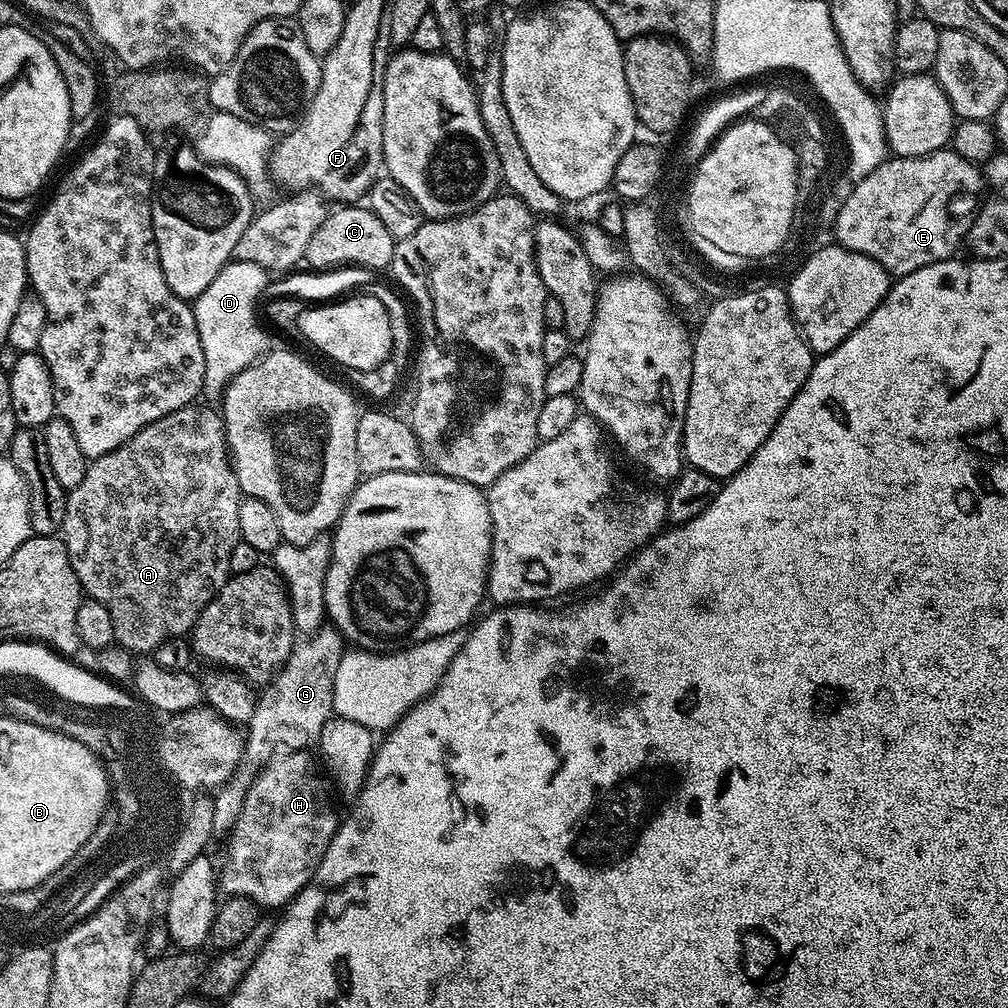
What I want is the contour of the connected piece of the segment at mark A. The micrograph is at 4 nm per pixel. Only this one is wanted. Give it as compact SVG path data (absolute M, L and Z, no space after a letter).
M193 402L182 410L174 410L158 418L158 422L150 422L150 426L138 430L134 438L118 446L118 450L110 450L110 454L102 454L91 461L86 470L86 478L82 478L78 486L70 489L67 498L62 539L68 551L70 566L74 566L74 574L78 578L83 595L106 606L106 610L110 613L110 622L114 622L116 644L133 654L139 652L152 654L158 646L162 646L162 642L187 637L204 607L218 595L224 583L228 581L230 550L234 550L234 546L241 539L238 530L238 506L242 493L228 455L228 443L224 440L223 415L217 409L215 412L212 408L203 408L200 402Z

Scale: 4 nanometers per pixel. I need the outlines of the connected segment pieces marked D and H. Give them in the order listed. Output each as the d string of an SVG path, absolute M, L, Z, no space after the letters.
M233 259L194 301L198 338L202 338L205 397L219 401L225 386L269 351L268 336L256 321L256 299L264 292L269 273L254 262Z
M307 751L288 752L273 759L248 787L242 814L230 833L232 842L228 848L228 862L218 878L219 887L223 891L225 888L228 896L245 896L260 905L261 909L280 910L291 904L293 898L303 890L318 870L336 833L338 815L336 816L335 810L332 809L332 800L320 781L321 773L318 771L317 761L313 757L312 761L308 755Z

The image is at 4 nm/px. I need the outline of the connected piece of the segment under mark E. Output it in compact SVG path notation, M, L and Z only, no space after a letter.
M951 150L931 152L925 156L897 156L885 159L874 171L866 174L866 178L853 183L852 193L844 201L835 220L835 243L851 252L874 258L874 262L881 264L896 278L914 270L922 270L922 266L930 266L953 255L952 248L948 245L948 203L959 192L964 196L979 197L985 184L981 169L966 162L966 158Z

